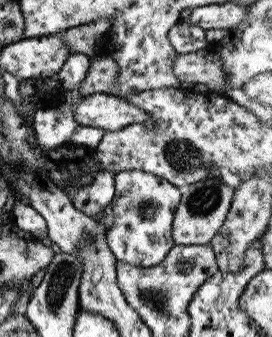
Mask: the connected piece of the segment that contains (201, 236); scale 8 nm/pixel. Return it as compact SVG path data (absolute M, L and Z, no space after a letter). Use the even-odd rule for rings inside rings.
M209 176L183 188L180 204L174 212L172 238L176 245L203 245L212 243L213 236L223 226L226 216L230 214L233 194L238 186L228 186L224 182Z

